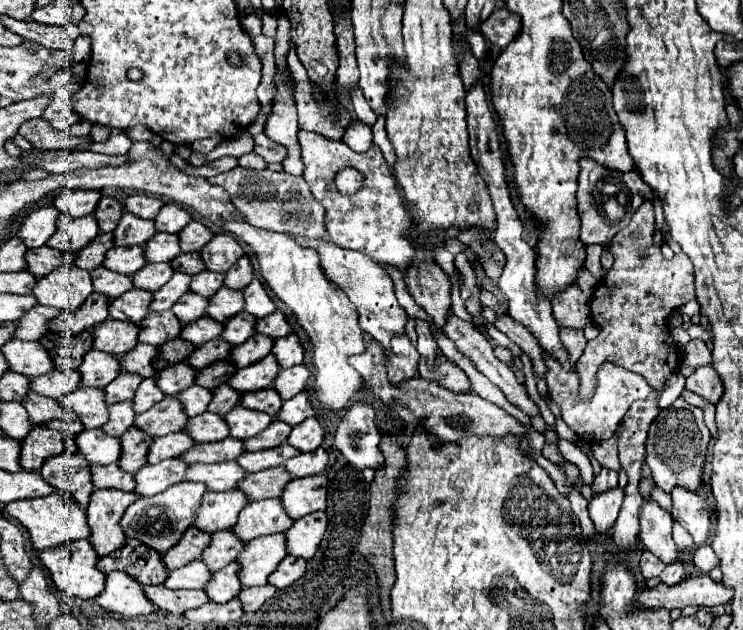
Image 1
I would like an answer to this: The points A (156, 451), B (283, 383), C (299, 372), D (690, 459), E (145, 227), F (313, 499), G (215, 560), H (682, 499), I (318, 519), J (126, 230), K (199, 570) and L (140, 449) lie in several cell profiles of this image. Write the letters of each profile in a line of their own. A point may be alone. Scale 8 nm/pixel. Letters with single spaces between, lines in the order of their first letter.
A
B C
D
E J
F
G
H
I
K
L

